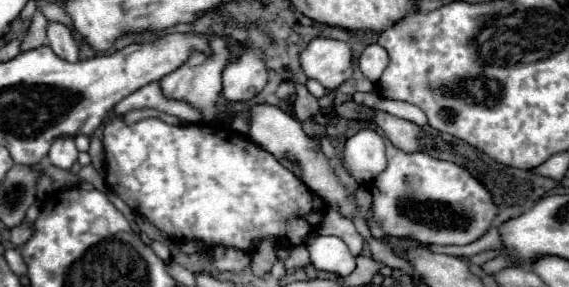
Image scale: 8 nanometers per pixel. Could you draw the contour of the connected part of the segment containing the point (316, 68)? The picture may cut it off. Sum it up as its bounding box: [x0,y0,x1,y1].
[301,38,353,90]

